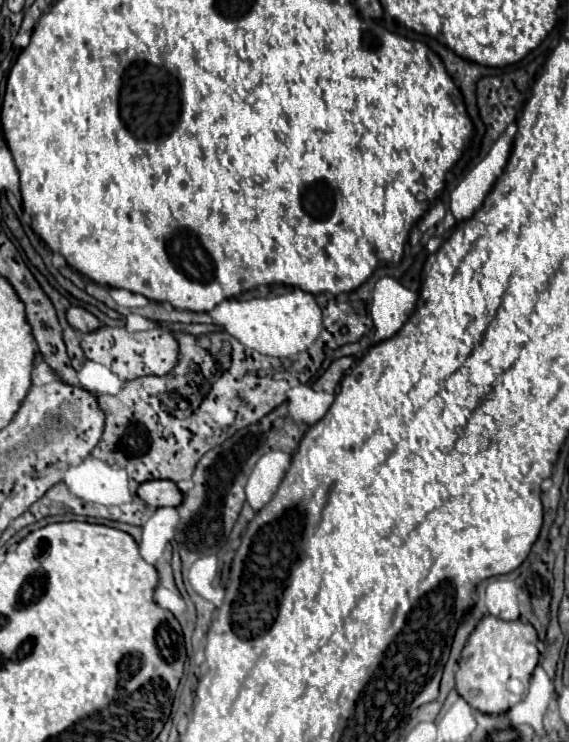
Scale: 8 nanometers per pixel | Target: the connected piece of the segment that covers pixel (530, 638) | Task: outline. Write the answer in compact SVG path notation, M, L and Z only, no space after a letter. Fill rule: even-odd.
M484 616L462 650L460 668L456 672L458 694L480 712L500 712L518 704L528 692L528 680L538 664L538 636L530 622L500 620Z

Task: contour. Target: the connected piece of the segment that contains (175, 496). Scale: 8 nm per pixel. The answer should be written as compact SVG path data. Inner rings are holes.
M172 480L144 482L138 488L138 498L142 498L152 508L180 506L182 504L182 492L178 490L178 486Z

